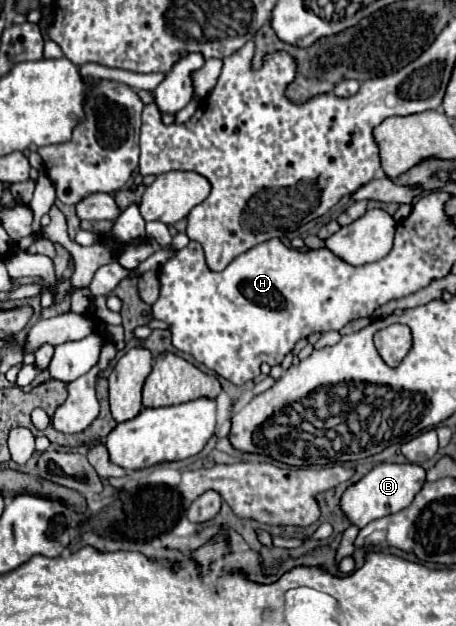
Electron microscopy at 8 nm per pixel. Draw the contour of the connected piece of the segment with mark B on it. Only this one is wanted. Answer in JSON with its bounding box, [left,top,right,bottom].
[339,463,425,527]

